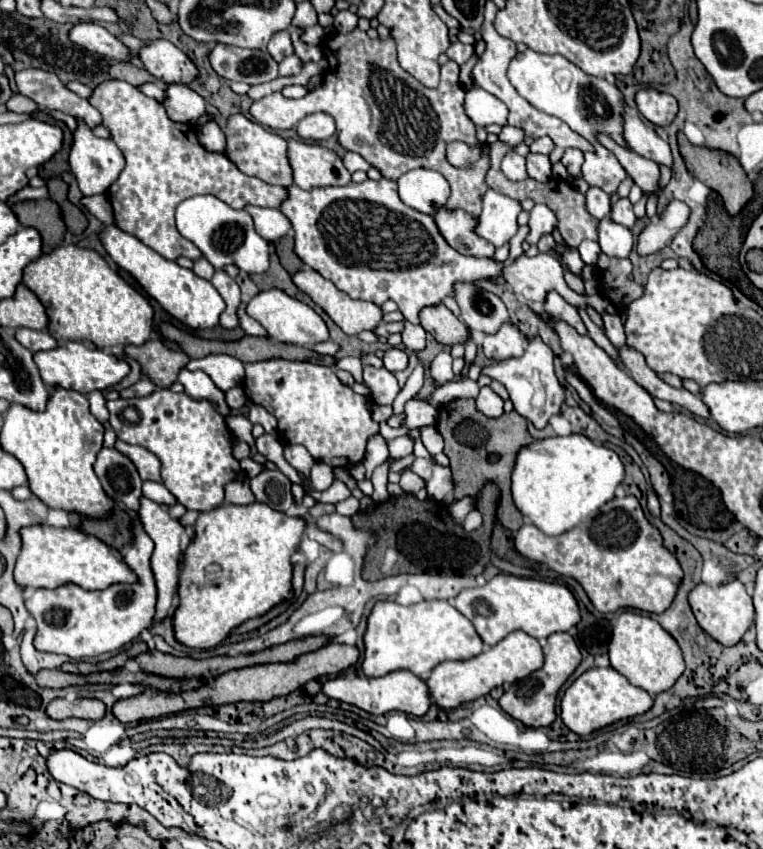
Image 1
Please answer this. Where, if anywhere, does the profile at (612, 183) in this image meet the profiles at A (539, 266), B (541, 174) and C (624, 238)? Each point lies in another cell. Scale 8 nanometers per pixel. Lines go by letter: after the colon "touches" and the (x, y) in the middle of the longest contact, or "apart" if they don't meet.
A: apart
B: apart
C: apart

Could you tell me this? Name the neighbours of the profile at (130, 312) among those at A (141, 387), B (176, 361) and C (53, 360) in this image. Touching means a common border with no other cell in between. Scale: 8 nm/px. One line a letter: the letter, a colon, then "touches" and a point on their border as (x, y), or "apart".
A: apart
B: touches (139, 344)
C: touches (83, 342)

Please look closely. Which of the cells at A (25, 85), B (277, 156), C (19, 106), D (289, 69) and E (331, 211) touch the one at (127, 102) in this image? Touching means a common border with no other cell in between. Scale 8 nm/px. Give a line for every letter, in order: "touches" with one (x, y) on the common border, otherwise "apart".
A: touches (96, 109)
B: touches (251, 175)
C: apart
D: apart
E: touches (283, 198)

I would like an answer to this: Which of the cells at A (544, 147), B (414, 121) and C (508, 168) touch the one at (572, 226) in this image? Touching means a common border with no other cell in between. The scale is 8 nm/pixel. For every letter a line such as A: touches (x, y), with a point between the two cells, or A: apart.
A: apart
B: touches (488, 169)
C: touches (503, 172)

